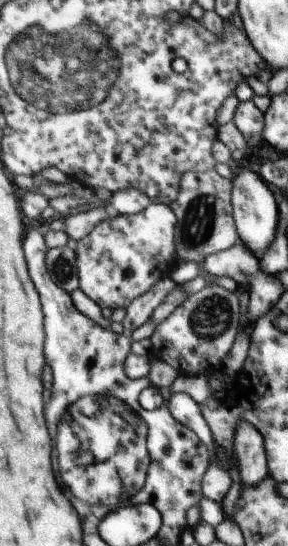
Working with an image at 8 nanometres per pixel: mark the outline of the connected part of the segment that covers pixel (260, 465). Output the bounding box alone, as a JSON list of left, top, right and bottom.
[233,420,268,489]

